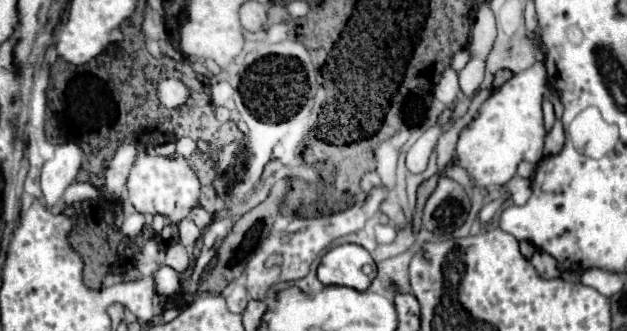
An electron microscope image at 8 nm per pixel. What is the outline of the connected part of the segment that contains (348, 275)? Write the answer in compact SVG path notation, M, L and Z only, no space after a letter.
M358 244L330 248L318 266L318 280L322 284L340 284L364 292L374 278L376 264L368 250Z

